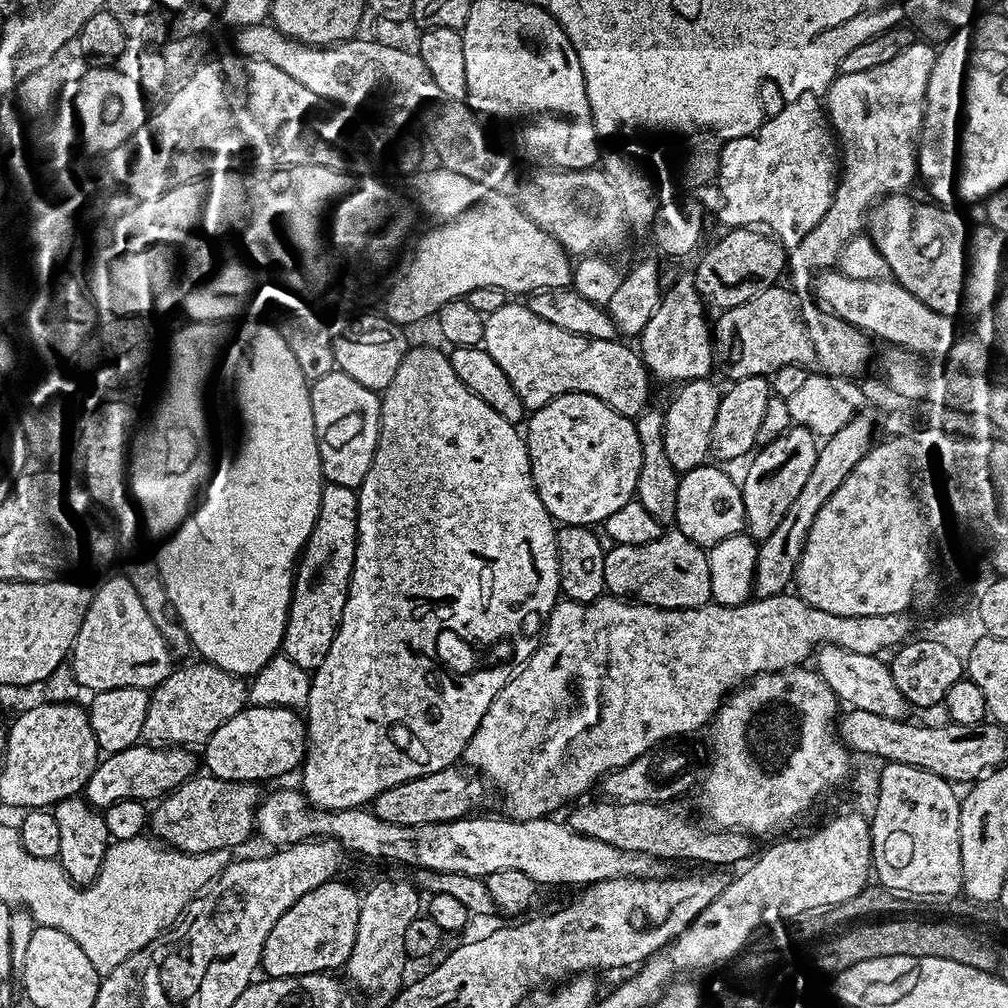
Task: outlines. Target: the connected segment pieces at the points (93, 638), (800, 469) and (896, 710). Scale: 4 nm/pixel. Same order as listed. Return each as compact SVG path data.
M123 574L104 580L92 593L92 601L82 618L78 638L72 643L70 667L74 678L95 694L122 686L154 689L172 672L174 653L162 638L158 626L146 614L142 598Z
M793 426L763 445L747 461L748 473L742 479L747 535L761 541L778 530L778 522L786 518L786 510L790 510L790 505L794 503L794 498L798 498L806 478L810 478L810 470L814 470L817 451L818 440L813 432L805 427Z
M825 644L815 653L815 671L830 686L837 701L849 709L861 708L870 710L870 714L882 714L886 718L903 720L910 712L910 705L904 695L898 690L898 686L892 677L891 667L883 664L880 656L867 656L866 654L854 654L854 650L839 648L833 644Z

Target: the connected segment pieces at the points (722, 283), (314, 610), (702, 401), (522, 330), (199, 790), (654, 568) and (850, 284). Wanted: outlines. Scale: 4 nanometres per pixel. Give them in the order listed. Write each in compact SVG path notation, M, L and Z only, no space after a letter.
M759 227L734 228L725 233L694 268L698 294L705 305L713 304L716 310L742 306L742 302L758 298L762 290L773 287L779 281L776 279L786 272L789 257L784 245Z
M330 483L321 487L318 518L310 538L304 543L292 578L292 601L288 607L282 652L291 662L307 670L322 666L322 658L326 658L326 650L330 650L330 642L334 642L334 634L338 634L342 622L356 553L357 495L355 488Z
M711 379L691 380L681 383L675 390L676 397L664 410L665 428L662 441L665 442L666 457L679 474L699 468L709 459L710 430L714 430L714 418L718 415L718 402L722 392L711 384Z
M509 302L494 314L484 317L483 347L502 366L506 378L510 378L510 386L518 390L518 398L522 398L525 409L535 410L546 406L554 398L571 392L588 392L602 402L606 402L616 412L623 416L636 418L649 407L648 382L650 375L647 366L641 360L639 351L635 347L627 348L615 340L592 340L582 334L570 334L570 330L562 330L562 326L554 326L554 322L542 322L534 310L530 310L527 303Z
M197 774L151 809L151 835L167 847L190 854L233 850L254 836L256 809L262 799L260 788L259 783L250 780L223 780L211 774Z
M678 530L665 531L654 542L609 547L604 553L604 586L617 598L635 597L655 608L700 608L712 600L707 551Z
M825 270L815 280L815 299L825 309L871 334L877 341L885 340L885 345L903 348L924 358L948 356L952 352L953 365L967 366L972 370L983 369L988 360L989 349L979 340L971 335L960 336L956 340L953 317L935 312L892 278L863 280L845 276L839 270Z

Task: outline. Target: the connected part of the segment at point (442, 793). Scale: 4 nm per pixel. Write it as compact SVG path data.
M463 767L443 768L434 774L426 774L422 778L414 778L410 782L402 782L398 786L390 786L390 790L382 790L370 805L370 811L382 822L398 822L398 826L422 826L434 822L450 822L462 820L480 804L480 795L484 788L479 779L471 780Z

